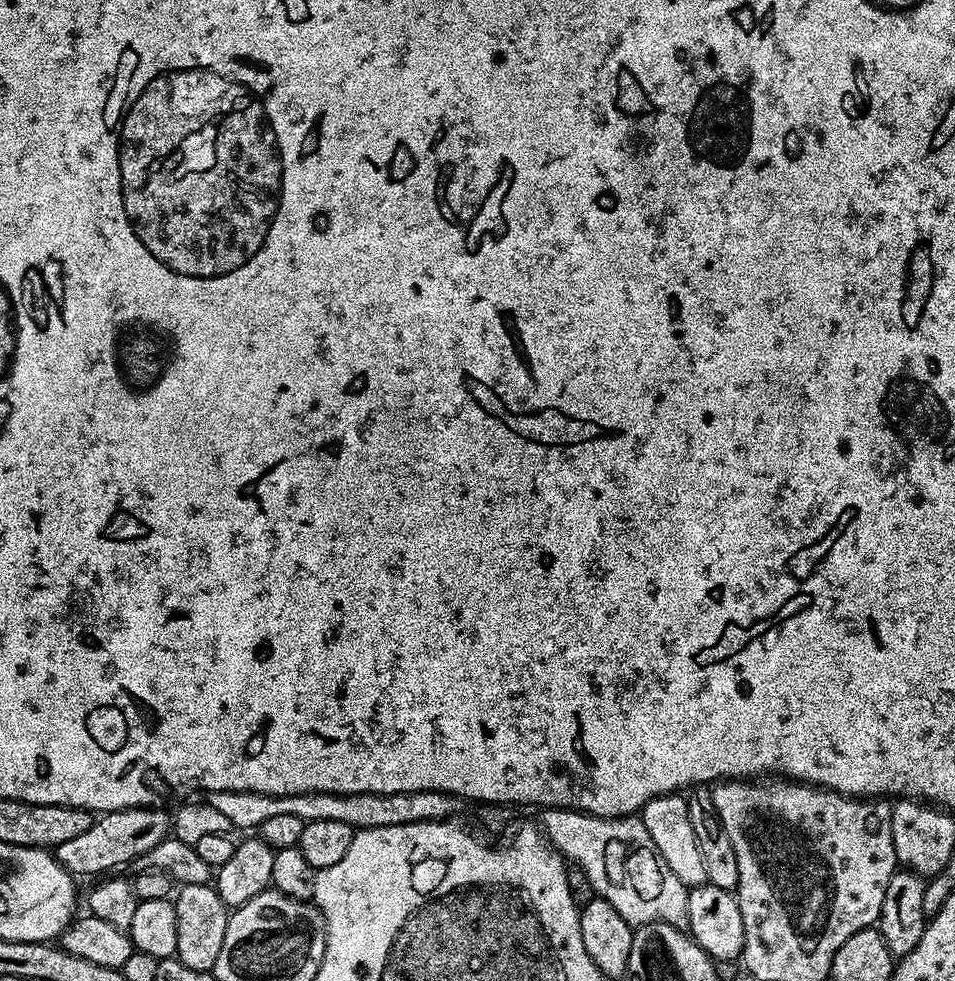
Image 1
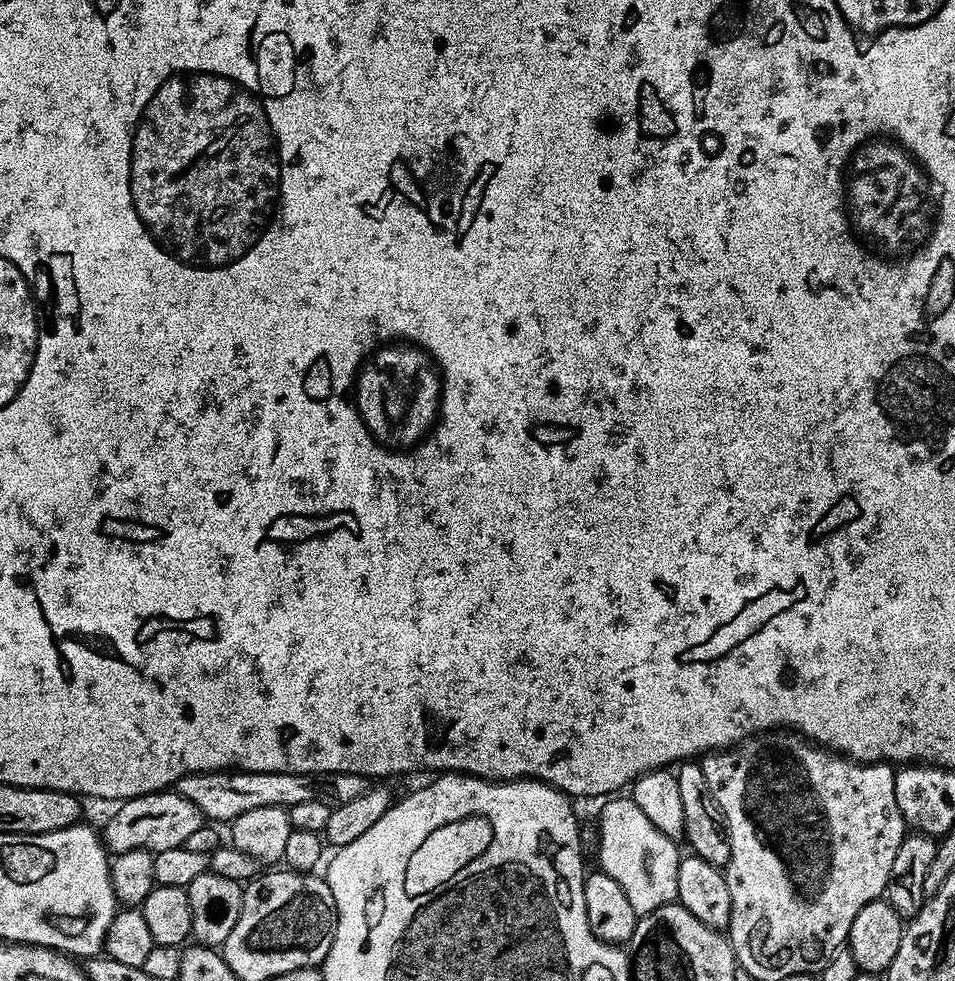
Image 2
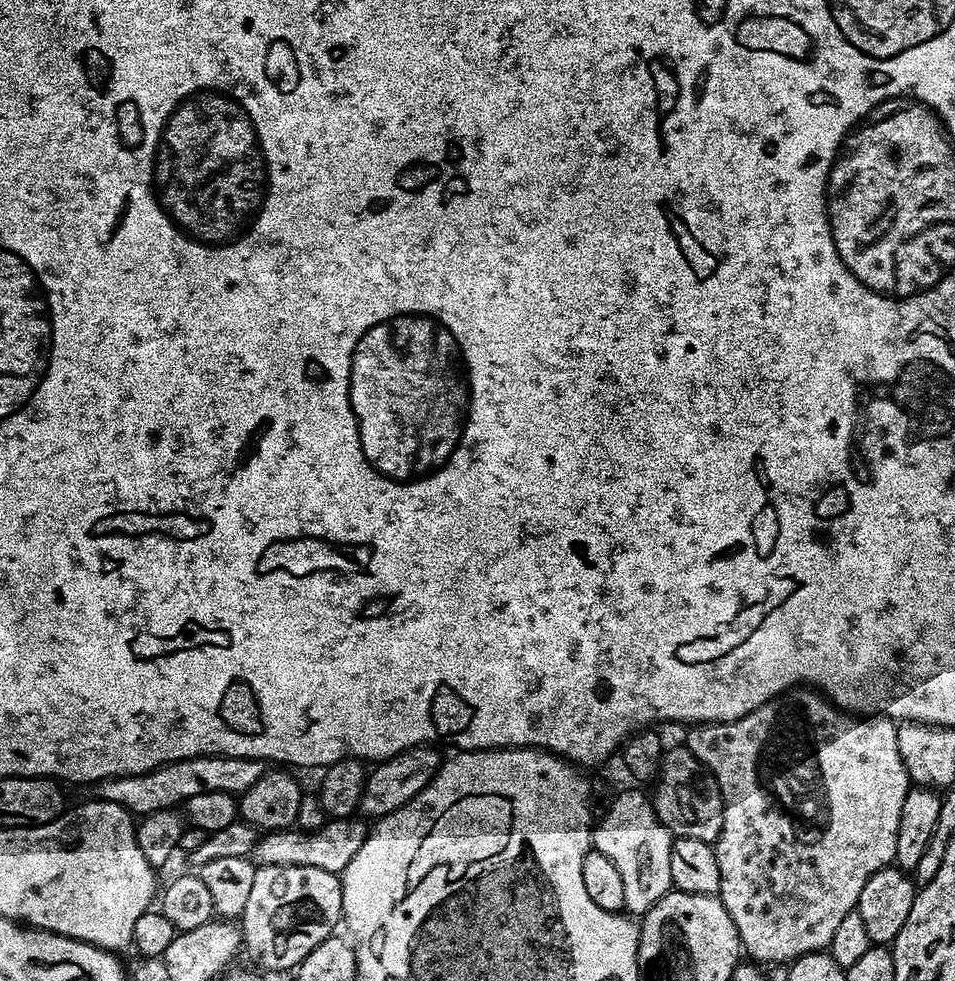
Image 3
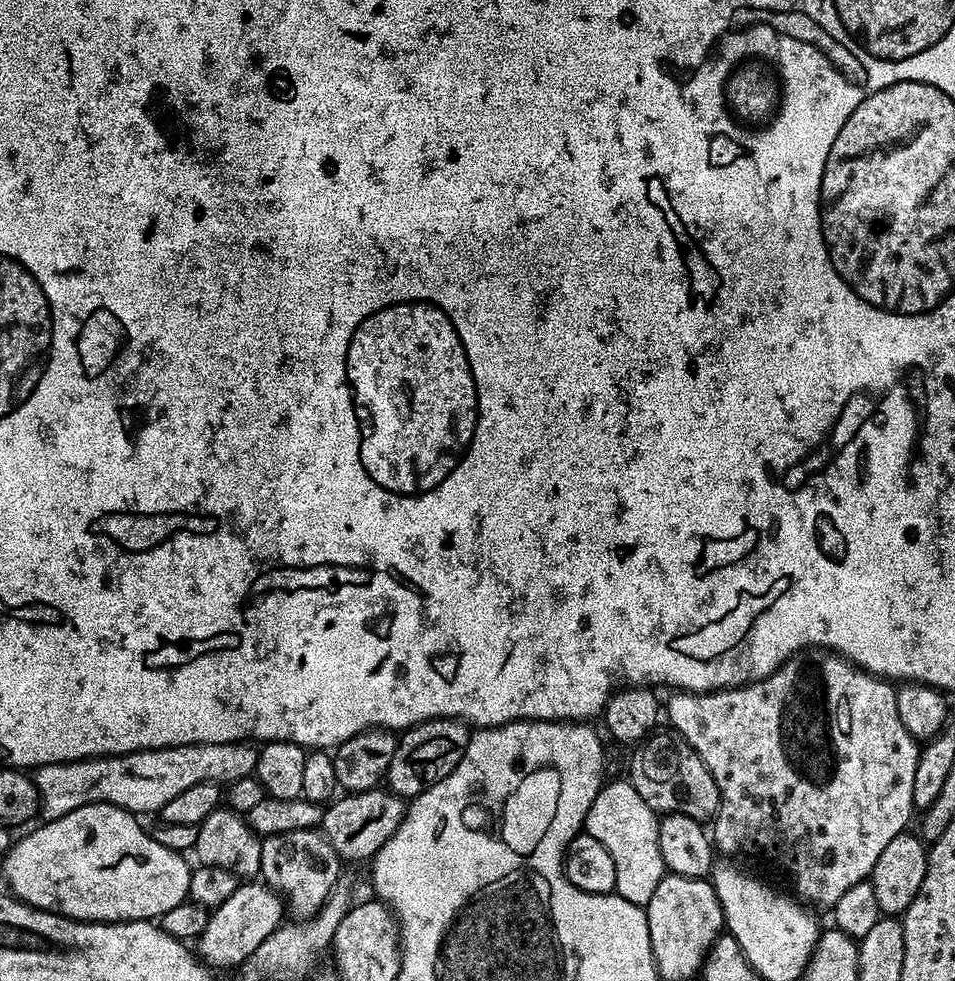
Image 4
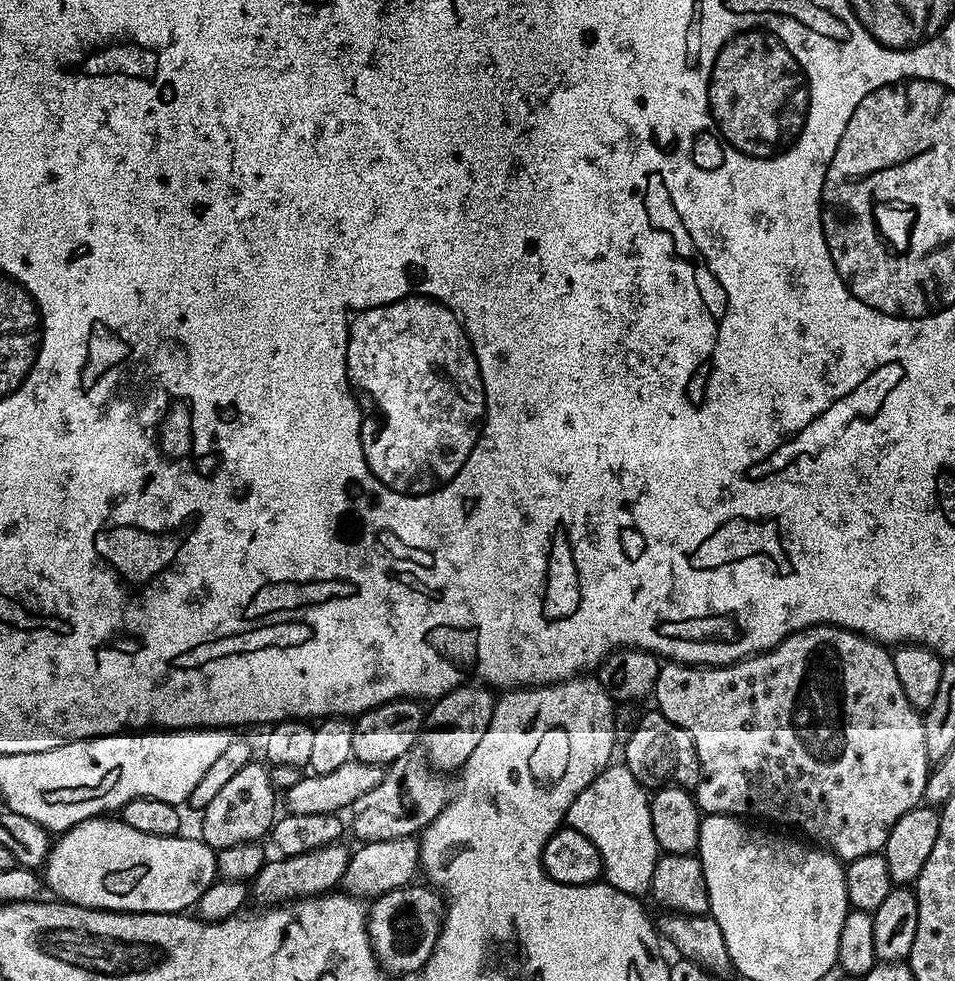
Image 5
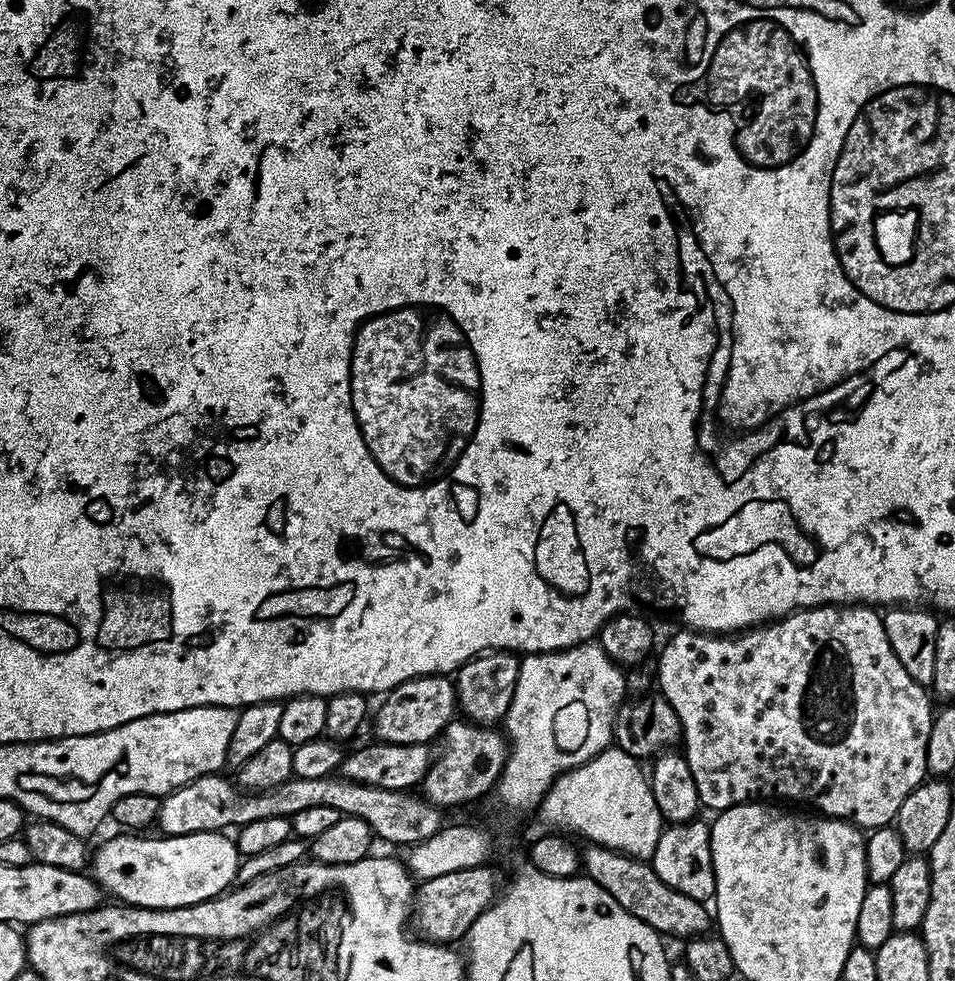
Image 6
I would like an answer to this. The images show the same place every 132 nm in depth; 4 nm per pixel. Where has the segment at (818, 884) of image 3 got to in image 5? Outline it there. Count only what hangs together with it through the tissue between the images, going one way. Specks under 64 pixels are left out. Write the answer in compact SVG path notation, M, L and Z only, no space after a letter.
M833 624L803 628L768 651L757 652L746 660L737 660L734 664L697 666L675 662L661 663L655 700L655 707L666 719L679 728L684 728L694 738L700 763L700 781L696 783L694 795L701 813L710 816L738 816L752 822L767 822L772 826L785 824L788 828L797 828L798 831L805 832L800 834L807 837L813 845L827 848L842 862L847 862L880 852L886 838L890 838L890 830L894 830L894 822L898 822L898 818L902 818L906 810L917 807L924 799L930 765L926 758L923 715L902 691L902 682L898 682L898 670L894 670L892 652L885 645L870 640L859 632L851 632L849 628L835 628Z

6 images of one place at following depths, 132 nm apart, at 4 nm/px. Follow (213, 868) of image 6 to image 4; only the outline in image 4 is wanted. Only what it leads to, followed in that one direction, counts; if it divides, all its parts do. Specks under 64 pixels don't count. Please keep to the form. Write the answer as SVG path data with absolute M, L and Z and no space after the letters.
M87 804L78 810L70 810L70 814L62 814L62 818L48 820L41 828L28 832L24 837L17 839L12 849L2 857L4 864L4 876L8 879L11 895L24 904L35 908L41 908L47 912L56 912L59 916L68 916L71 920L87 920L89 922L103 922L105 924L119 924L122 920L150 920L165 916L174 906L185 903L188 900L190 890L190 878L192 877L193 865L187 864L185 858L179 851L167 849L161 842L155 840L153 833L139 824L137 817L125 808L119 808L113 804Z

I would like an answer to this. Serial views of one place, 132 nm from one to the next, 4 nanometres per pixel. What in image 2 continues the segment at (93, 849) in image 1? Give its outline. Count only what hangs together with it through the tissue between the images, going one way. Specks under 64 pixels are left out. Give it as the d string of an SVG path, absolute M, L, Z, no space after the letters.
M174 790L135 796L132 800L123 801L117 808L120 809L102 827L103 839L112 854L139 848L155 854L162 850L182 848L190 834L197 833L206 824L206 818L200 813L198 806L194 806L190 798L182 798L182 794Z

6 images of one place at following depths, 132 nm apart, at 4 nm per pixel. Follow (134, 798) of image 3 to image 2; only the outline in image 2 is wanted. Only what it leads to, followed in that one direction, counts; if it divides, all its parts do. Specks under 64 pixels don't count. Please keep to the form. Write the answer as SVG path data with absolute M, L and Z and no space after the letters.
M221 770L219 772L189 772L174 786L174 791L182 798L190 798L194 806L209 821L224 820L230 822L246 810L255 810L258 806L278 806L290 809L298 802L317 800L329 806L354 802L358 794L367 792L370 780L367 776L346 774L345 772L318 772L311 776L303 772L242 772L239 770Z

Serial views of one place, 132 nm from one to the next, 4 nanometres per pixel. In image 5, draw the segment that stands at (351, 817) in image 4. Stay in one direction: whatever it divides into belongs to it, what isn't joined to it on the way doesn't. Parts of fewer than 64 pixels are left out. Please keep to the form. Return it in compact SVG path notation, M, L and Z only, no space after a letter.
M416 754L398 758L387 765L382 782L367 794L362 794L350 809L350 832L360 842L382 842L386 839L415 837L442 814L442 810L452 799L454 792L448 789L447 775L441 774L427 759L419 760Z

